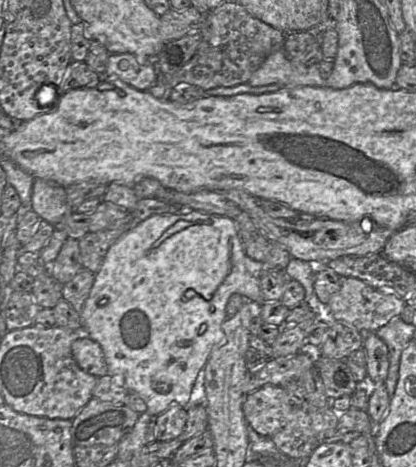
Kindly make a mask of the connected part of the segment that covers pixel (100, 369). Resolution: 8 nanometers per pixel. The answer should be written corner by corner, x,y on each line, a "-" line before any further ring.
80,331
80,336
72,344
72,354
78,366
86,373
98,378
109,374
103,349
99,343

